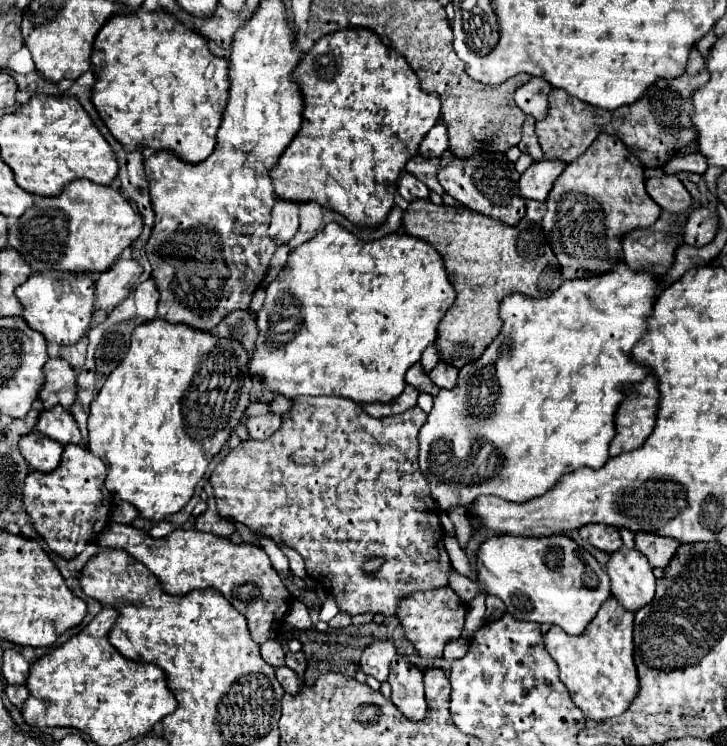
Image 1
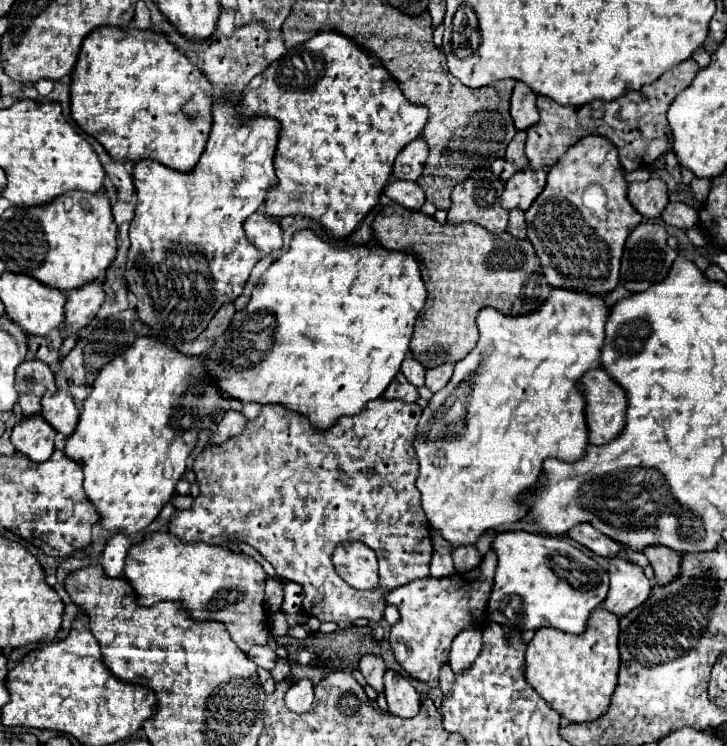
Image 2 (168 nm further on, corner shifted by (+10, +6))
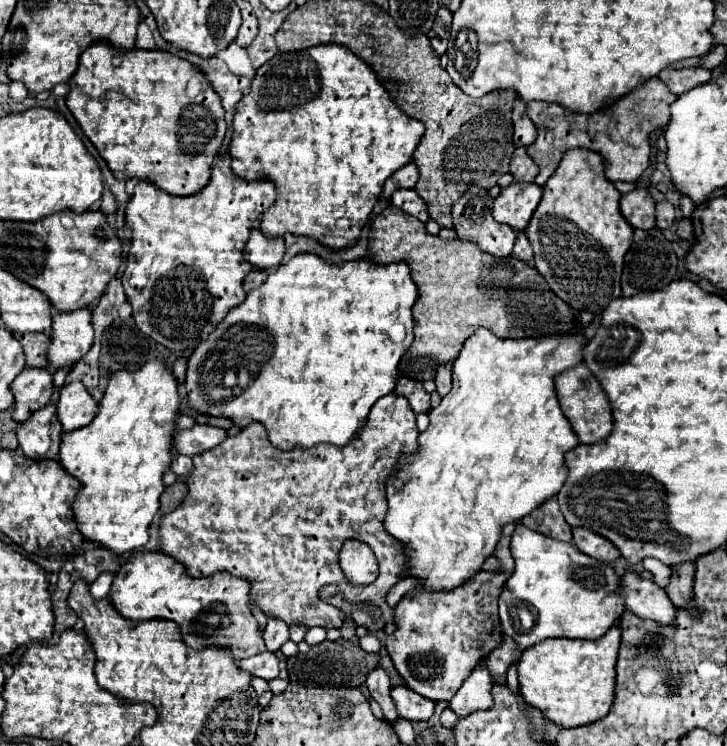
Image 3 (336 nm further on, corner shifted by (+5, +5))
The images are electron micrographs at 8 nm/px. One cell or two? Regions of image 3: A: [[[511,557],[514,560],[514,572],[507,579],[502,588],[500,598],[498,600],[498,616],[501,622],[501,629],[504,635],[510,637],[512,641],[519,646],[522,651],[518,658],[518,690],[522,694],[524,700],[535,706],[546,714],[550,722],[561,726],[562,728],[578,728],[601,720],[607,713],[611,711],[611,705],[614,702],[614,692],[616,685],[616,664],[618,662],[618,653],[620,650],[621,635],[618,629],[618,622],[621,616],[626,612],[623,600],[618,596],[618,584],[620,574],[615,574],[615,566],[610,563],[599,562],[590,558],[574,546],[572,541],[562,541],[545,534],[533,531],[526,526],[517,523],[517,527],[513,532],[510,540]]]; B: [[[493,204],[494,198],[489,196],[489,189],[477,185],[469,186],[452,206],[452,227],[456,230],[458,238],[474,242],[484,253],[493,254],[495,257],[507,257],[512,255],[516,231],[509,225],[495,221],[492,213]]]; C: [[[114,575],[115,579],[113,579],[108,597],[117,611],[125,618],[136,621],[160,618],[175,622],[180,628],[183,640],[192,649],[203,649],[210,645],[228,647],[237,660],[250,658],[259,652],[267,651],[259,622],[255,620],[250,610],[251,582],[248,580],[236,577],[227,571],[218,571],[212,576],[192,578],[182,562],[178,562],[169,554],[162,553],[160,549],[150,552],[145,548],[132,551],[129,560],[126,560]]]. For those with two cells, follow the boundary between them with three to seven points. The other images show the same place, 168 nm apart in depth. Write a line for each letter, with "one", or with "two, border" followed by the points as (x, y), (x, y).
A: two, border (617, 625), (614, 624), (600, 637), (593, 639), (545, 638), (526, 647), (522, 651)
B: one
C: one

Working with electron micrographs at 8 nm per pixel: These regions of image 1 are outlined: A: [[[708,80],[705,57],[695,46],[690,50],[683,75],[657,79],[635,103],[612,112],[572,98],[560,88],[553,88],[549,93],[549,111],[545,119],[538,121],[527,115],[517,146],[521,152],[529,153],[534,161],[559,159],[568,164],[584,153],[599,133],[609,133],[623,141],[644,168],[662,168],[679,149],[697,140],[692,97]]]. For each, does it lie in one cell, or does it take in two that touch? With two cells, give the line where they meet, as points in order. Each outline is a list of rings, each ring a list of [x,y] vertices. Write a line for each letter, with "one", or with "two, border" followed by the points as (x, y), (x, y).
A: two, border (537, 120), (534, 123), (534, 131), (545, 157)

